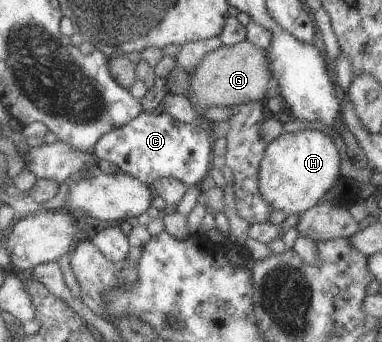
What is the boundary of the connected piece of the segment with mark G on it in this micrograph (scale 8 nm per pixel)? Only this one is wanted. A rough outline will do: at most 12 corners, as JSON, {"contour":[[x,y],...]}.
{"contour":[[220,45],[188,75],[194,113],[261,101],[265,50]]}

